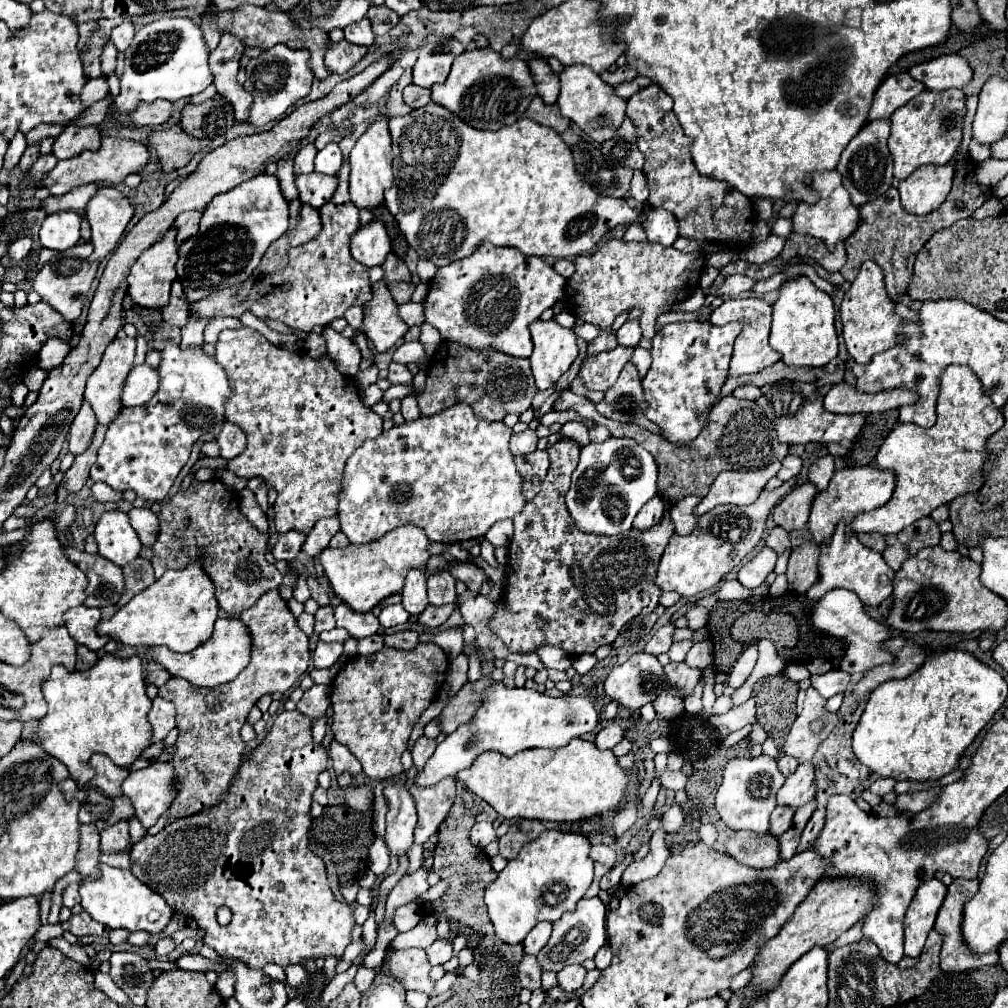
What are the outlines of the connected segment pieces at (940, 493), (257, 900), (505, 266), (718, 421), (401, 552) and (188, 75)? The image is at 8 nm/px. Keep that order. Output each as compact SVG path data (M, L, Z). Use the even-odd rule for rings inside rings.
M948 365L944 369L944 373L940 375L940 393L938 393L938 401L936 401L936 423L930 429L912 425L912 423L898 423L896 429L892 429L892 433L884 439L882 447L876 453L876 461L874 467L888 467L894 471L896 475L896 489L892 499L882 505L880 509L872 509L868 513L858 513L852 521L852 529L854 533L900 533L904 527L912 525L914 521L928 517L932 509L936 509L938 505L950 503L954 497L968 493L968 491L976 491L980 487L980 467L986 459L986 439L996 433L1002 425L1004 425L1004 417L1002 411L994 407L994 403L990 401L990 397L986 397L982 393L982 385L978 381L978 377L964 365Z
M282 711L282 713L278 713L272 727L270 727L270 731L266 733L266 737L256 745L256 749L248 755L248 759L242 761L240 771L232 779L232 785L228 787L228 793L222 797L222 801L218 805L208 807L208 809L204 809L200 813L194 813L190 817L176 819L156 835L146 835L140 843L136 843L132 847L132 853L130 853L130 861L132 861L130 871L144 885L150 885L152 891L160 893L168 901L168 905L172 905L174 913L182 913L184 917L192 917L196 921L198 929L202 929L206 933L206 937L204 937L206 945L214 947L220 957L240 959L246 965L252 965L254 969L262 969L266 963L294 965L294 963L300 963L302 959L316 959L316 957L326 957L326 955L334 955L334 957L340 959L346 945L350 943L350 931L354 927L354 917L352 917L350 907L346 903L336 901L330 887L328 887L324 861L308 849L308 829L310 829L310 821L312 821L308 813L310 813L310 803L312 803L312 791L318 787L316 779L326 769L326 761L328 761L326 749L322 745L314 743L310 725L312 725L310 719L306 715L302 715L300 711ZM220 905L226 905L232 911L232 921L226 927L218 925L218 921L216 921L216 909Z
M484 243L470 257L440 267L428 285L430 289L424 299L426 323L436 327L444 341L452 341L468 349L496 349L512 357L530 357L532 341L528 325L540 319L544 309L564 297L566 279L554 273L554 269L540 257L528 257L512 247L494 247Z
M570 389L560 393L558 401L554 403L554 411L576 411L580 417L592 419L594 423L608 427L612 437L636 439L656 459L658 473L660 473L658 491L672 503L676 503L678 499L682 499L686 495L704 497L720 471L760 469L760 467L766 467L768 463L782 461L788 453L788 445L778 441L772 421L762 413L762 409L754 401L742 401L732 395L724 397L718 405L714 405L710 409L708 425L704 425L704 433L700 433L700 437L696 437L696 441L692 441L692 445L672 445L664 437L654 435L640 425L616 423L612 419L606 419L604 415L596 413L596 405L590 399L578 397Z
M400 525L400 529L394 529L386 533L386 537L380 537L376 541L370 541L368 545L346 545L342 549L326 547L320 553L320 563L324 567L324 573L334 589L334 593L354 611L368 613L372 611L382 599L400 593L404 585L404 577L408 569L418 567L424 569L428 561L428 537L424 531L416 525Z
M162 17L138 27L124 55L126 65L120 77L122 89L120 95L114 99L118 111L122 113L134 111L140 101L154 101L160 97L184 99L212 85L212 69L208 65L210 49L204 41L200 23L190 17Z

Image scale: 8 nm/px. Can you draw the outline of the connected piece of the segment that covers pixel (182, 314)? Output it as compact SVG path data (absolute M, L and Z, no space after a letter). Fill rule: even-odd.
M174 281L172 283L172 291L170 291L170 303L160 309L162 313L162 319L170 325L176 325L176 327L184 327L190 313L188 313L188 303L184 301L184 291L182 291L182 285L180 281Z

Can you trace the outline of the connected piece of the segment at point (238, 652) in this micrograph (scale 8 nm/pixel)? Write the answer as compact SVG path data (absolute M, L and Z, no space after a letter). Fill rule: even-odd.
M220 617L214 625L212 637L190 653L174 653L168 647L146 647L144 659L158 663L172 677L186 679L196 687L216 687L232 681L250 661L250 635L238 617Z

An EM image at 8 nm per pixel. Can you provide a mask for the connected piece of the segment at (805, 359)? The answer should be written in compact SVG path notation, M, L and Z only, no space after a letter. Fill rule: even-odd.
M806 275L788 279L778 289L778 299L772 305L770 345L782 353L782 361L794 367L824 367L838 355L838 335L834 327L832 297L814 287Z

